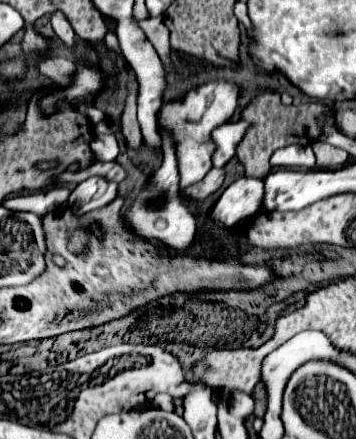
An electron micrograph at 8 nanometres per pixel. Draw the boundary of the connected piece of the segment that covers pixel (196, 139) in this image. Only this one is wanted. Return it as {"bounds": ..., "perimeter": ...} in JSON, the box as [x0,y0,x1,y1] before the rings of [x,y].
{"bounds":[159,82,237,188],"perimeter":[[[209,82],[191,90],[181,102],[167,102],[159,110],[159,124],[163,124],[175,138],[177,158],[179,158],[179,174],[181,174],[181,188],[199,182],[211,168],[211,154],[213,144],[209,142],[211,130],[225,124],[237,108],[237,84],[233,82]]]}

